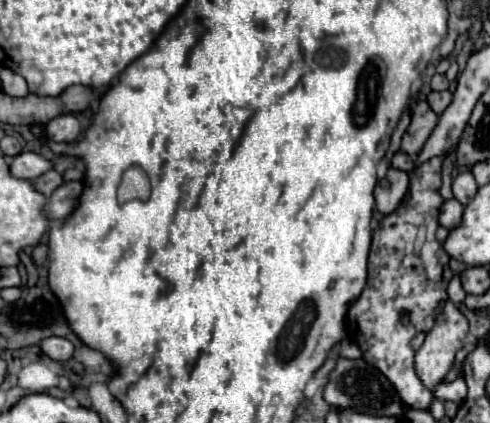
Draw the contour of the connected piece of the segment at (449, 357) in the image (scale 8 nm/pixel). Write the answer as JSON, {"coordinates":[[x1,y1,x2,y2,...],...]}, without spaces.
{"coordinates":[[448,300,438,314,434,328,426,334,424,344,416,352,416,374,426,388,434,388,444,380,454,364,456,352,468,332,466,316]]}

